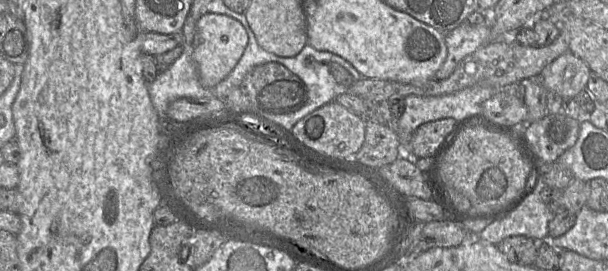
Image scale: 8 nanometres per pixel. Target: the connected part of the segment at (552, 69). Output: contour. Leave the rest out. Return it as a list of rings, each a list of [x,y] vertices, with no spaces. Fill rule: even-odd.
[[[571,51],[547,65],[538,79],[547,91],[559,94],[562,99],[575,98],[587,88],[591,70]]]

